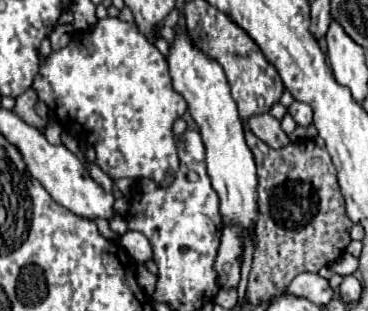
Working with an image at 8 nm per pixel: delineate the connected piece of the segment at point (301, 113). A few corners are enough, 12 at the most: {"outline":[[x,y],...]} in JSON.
{"outline":[[293,102],[289,114],[307,128],[313,122],[313,110],[305,102]]}

